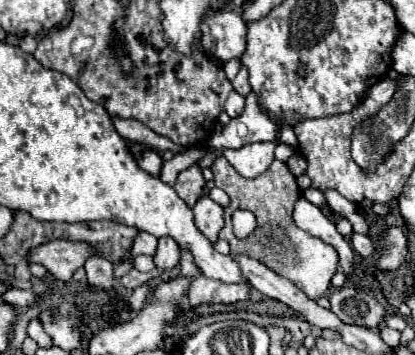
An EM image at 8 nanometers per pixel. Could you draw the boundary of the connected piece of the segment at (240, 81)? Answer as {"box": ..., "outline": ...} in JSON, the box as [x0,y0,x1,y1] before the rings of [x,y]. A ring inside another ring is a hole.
{"box":[231,67,251,97],"outline":[[[241,67],[241,69],[239,69],[239,73],[237,73],[237,77],[231,81],[231,85],[233,85],[233,91],[237,91],[237,93],[243,95],[243,97],[247,97],[247,93],[251,91],[247,67]]]}

